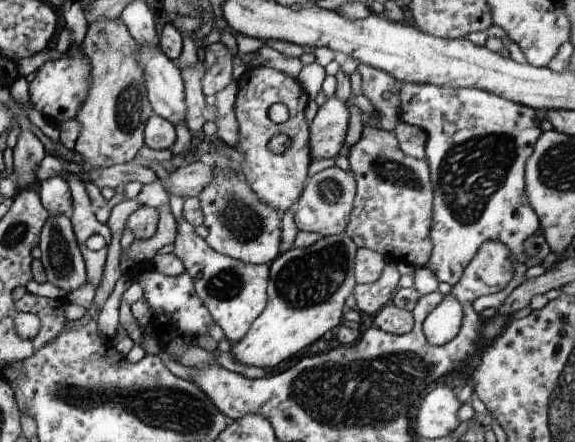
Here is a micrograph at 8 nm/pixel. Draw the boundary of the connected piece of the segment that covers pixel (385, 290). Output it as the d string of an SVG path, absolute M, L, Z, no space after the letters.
M387 264L379 276L379 280L372 284L357 284L352 293L357 301L357 310L365 314L377 315L387 303L392 301L393 296L399 290L400 274L395 265Z

